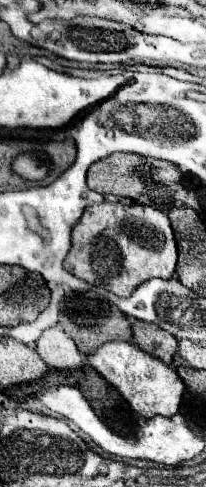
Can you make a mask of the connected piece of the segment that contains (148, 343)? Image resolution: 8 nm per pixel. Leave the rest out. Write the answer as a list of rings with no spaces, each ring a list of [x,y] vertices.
[[[134,320],[132,332],[134,332],[136,344],[144,352],[162,360],[164,364],[172,364],[172,358],[178,350],[178,340],[172,334],[168,334],[160,326],[154,326],[154,324],[148,324],[142,320]]]

